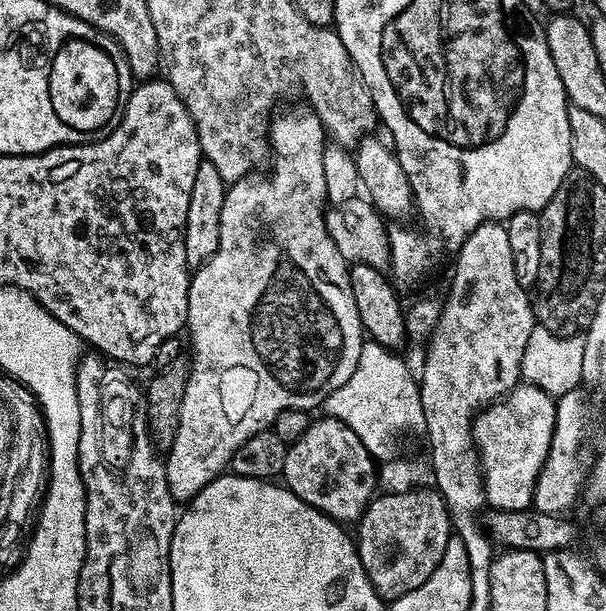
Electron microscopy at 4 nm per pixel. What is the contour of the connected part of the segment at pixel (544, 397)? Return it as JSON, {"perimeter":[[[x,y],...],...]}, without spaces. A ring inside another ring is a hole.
{"perimeter":[[[521,382],[513,387],[503,399],[497,399],[495,403],[488,404],[472,420],[472,439],[476,443],[476,454],[480,457],[480,472],[484,475],[484,498],[489,508],[498,511],[527,511],[533,506],[532,494],[534,493],[535,483],[538,481],[539,471],[550,453],[551,437],[554,435],[556,402],[557,400],[553,396],[548,395],[542,389],[538,389],[534,384]]]}

